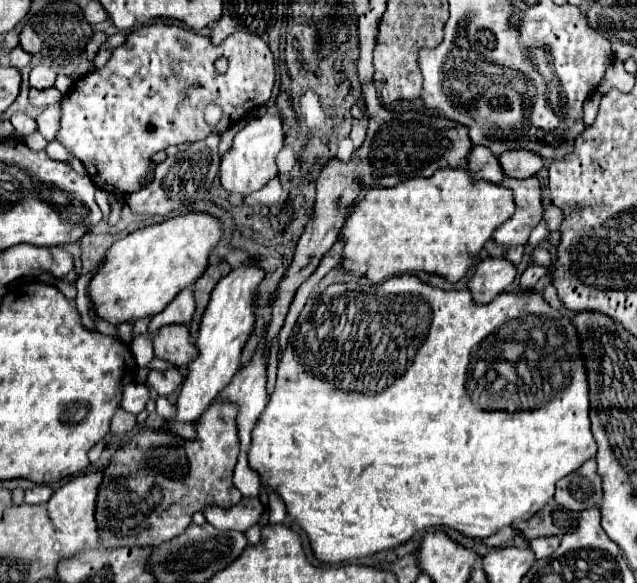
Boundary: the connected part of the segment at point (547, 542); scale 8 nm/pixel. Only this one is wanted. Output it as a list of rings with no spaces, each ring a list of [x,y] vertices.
[[[537,537],[529,541],[529,547],[535,551],[537,559],[545,559],[551,557],[551,553],[555,553],[555,549],[559,547],[559,537]]]

